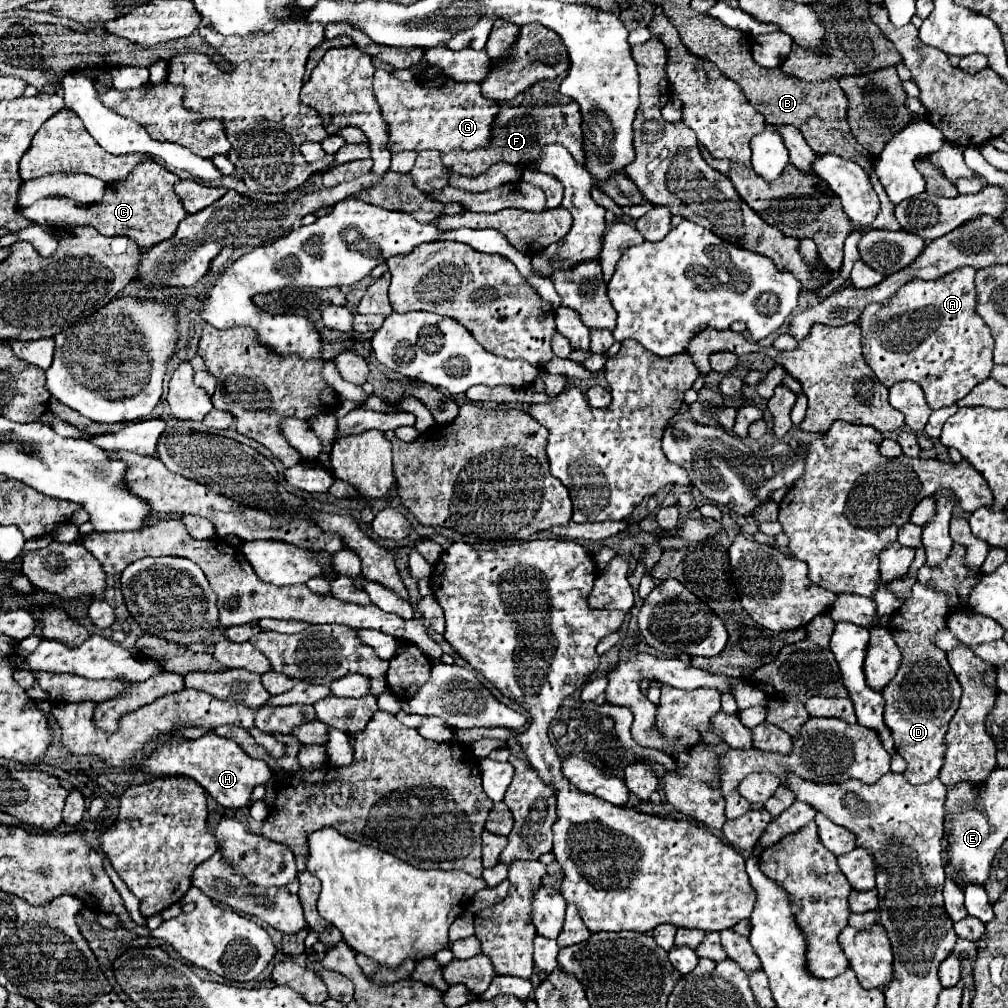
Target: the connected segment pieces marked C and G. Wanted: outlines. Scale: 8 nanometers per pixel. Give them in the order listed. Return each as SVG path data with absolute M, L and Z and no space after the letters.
M146 159L126 179L108 183L102 201L96 205L80 209L70 199L46 197L26 209L20 209L20 215L24 219L28 217L28 221L34 221L38 225L48 225L48 227L54 227L58 223L92 225L94 229L100 231L100 235L106 235L106 237L124 235L124 237L134 239L140 245L140 249L150 249L150 247L158 245L160 241L170 239L176 233L178 223L184 217L188 217L180 197L174 191L174 185L178 181L180 181L178 175L174 175L168 169L164 169L162 165Z
M376 69L374 93L390 129L388 149L392 153L424 149L442 153L452 149L474 151L488 147L492 141L492 123L498 115L498 103L484 99L478 83L460 83L446 75L436 79L400 81L392 73Z

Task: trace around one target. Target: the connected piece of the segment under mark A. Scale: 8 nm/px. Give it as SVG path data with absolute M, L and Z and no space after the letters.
M956 269L934 281L912 279L904 287L900 287L898 293L888 301L870 303L862 311L858 323L862 329L864 359L886 389L900 381L914 381L924 389L928 405L932 409L942 409L954 405L956 401L966 397L974 389L974 385L990 377L990 371L994 367L992 363L994 339L990 335L988 325L984 325L984 321L974 311L976 307L974 275L976 269Z

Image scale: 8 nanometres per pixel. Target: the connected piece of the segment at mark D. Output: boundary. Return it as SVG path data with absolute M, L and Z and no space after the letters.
M916 583L906 603L894 613L892 625L888 625L888 631L902 651L902 665L882 691L886 699L884 723L892 733L896 753L908 763L904 777L912 785L922 785L938 777L944 763L944 735L962 697L962 687L946 661L946 653L932 645L932 637L946 627L948 613L944 595Z

